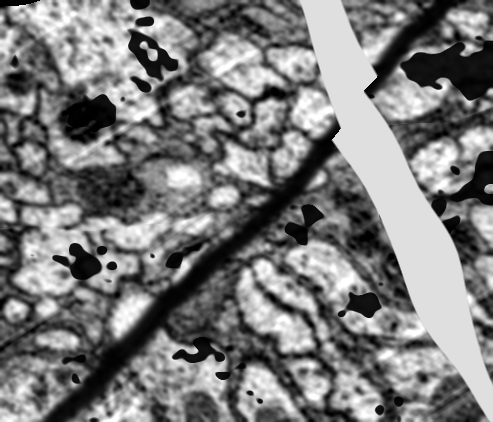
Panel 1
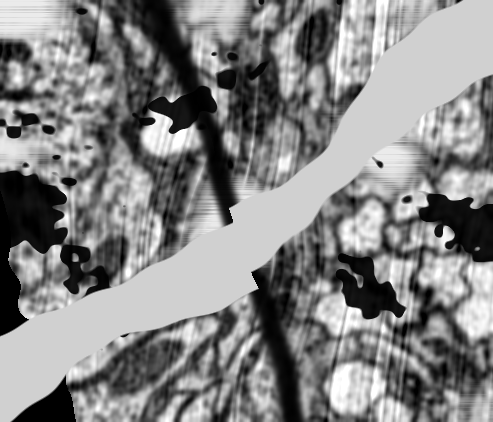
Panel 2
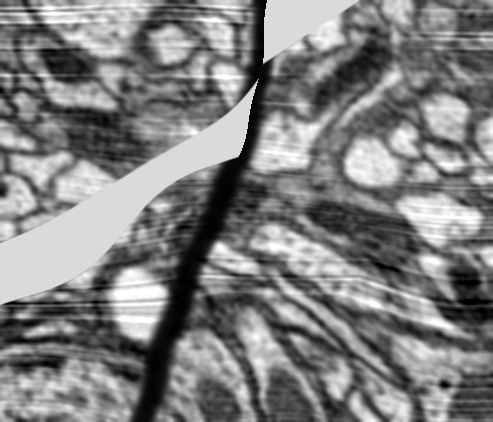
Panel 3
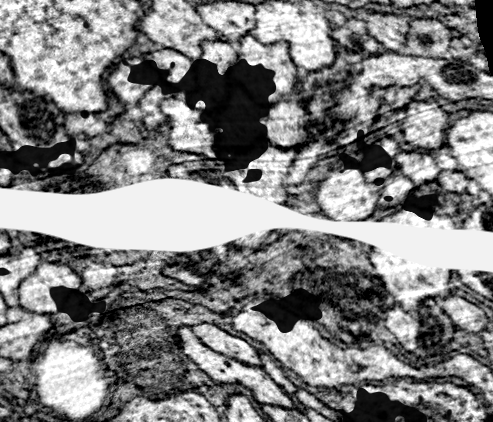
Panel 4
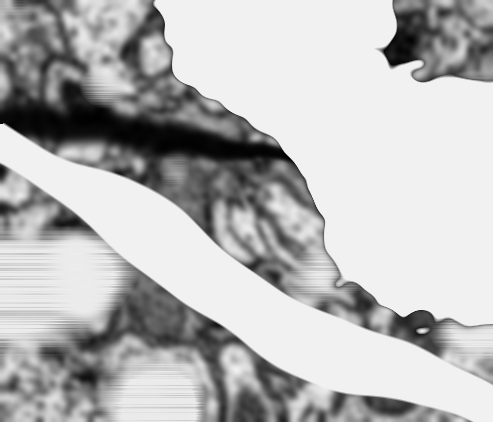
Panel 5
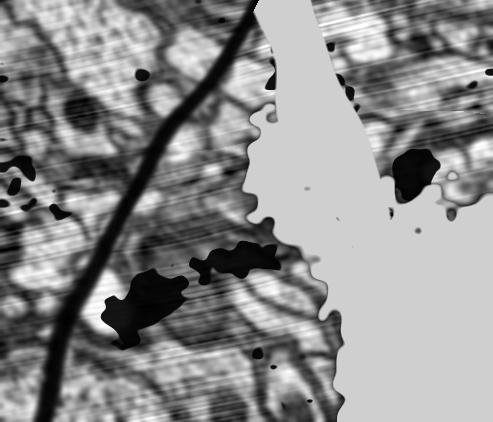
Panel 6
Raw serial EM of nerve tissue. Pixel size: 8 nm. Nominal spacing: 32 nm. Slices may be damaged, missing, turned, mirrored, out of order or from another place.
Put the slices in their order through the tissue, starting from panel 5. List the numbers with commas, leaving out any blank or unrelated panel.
5, 3, 2, 4, 6, 1

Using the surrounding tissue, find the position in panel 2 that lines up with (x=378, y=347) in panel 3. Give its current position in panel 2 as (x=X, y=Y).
(x=233, y=404)

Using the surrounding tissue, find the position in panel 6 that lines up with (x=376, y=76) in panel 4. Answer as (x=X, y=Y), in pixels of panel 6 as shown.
(x=438, y=74)

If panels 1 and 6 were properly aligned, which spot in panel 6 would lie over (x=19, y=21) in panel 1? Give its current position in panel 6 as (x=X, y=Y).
(x=26, y=21)

